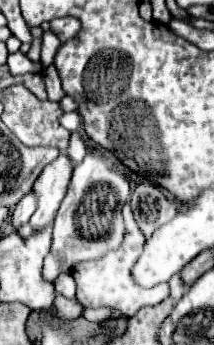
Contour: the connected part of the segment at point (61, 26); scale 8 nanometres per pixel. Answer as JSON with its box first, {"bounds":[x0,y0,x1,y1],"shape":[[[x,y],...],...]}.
{"bounds":[50,17,82,43],"shape":[[[64,17],[64,19],[50,21],[50,27],[58,35],[58,39],[64,43],[64,41],[70,41],[72,37],[76,37],[80,33],[82,23],[76,17]]]}

